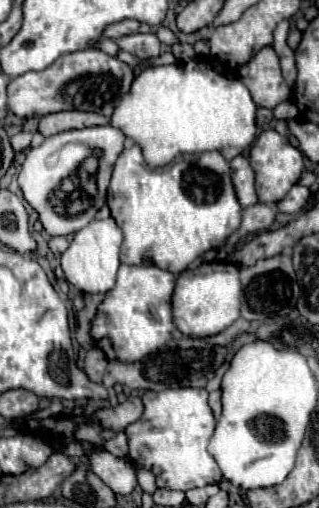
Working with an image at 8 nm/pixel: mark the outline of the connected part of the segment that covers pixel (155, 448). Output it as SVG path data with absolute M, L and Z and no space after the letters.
M168 387L164 391L146 391L142 403L142 417L124 429L128 437L128 461L134 463L136 469L152 471L158 489L188 491L192 487L220 483L222 473L214 457L208 453L208 441L216 429L208 391L194 387Z

